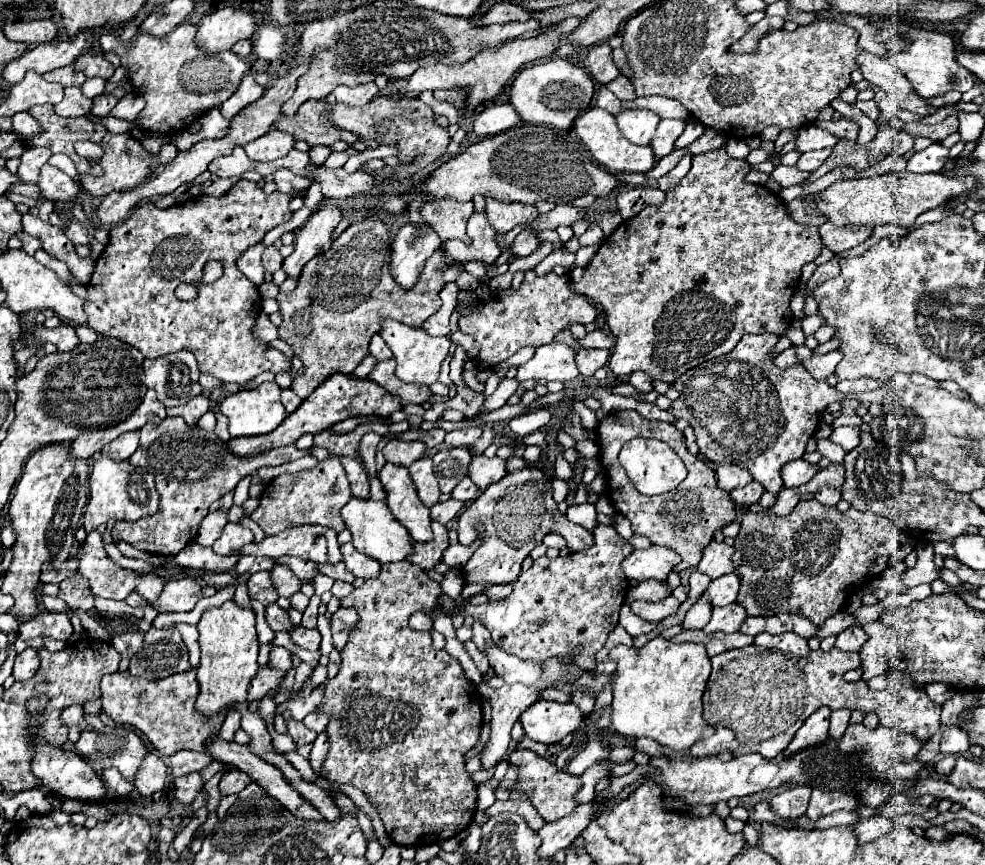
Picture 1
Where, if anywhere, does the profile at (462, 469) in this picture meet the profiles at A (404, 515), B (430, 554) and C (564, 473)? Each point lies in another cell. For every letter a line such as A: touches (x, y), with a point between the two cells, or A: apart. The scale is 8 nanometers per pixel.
A: apart
B: apart
C: apart

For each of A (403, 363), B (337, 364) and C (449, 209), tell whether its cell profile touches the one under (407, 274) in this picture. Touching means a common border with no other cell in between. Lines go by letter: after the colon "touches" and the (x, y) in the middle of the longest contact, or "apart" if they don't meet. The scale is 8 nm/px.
A: apart
B: touches (417, 276)
C: touches (435, 233)

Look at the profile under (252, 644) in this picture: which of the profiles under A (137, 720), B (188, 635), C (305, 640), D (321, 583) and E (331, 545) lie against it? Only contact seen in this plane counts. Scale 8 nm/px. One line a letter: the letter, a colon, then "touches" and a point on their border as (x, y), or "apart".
A: touches (196, 699)
B: touches (199, 646)
C: apart
D: apart
E: apart

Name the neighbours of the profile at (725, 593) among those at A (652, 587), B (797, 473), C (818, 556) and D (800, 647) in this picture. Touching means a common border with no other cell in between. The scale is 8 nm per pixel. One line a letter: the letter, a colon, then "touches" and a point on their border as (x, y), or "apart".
A: apart
B: apart
C: touches (739, 584)
D: apart

